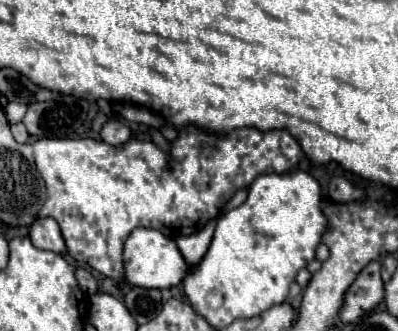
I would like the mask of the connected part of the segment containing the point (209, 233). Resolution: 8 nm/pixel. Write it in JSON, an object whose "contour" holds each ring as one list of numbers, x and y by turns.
{"contour":[[217,217,211,219,211,223,207,223,207,225,203,227,203,231,177,239,177,247,179,247,179,251,181,251,183,257,185,257,185,261,187,261,191,267,199,265,201,259,205,257,205,253,207,253,207,249,209,249,209,245,211,245,211,239,213,239,215,225,217,225]]}

